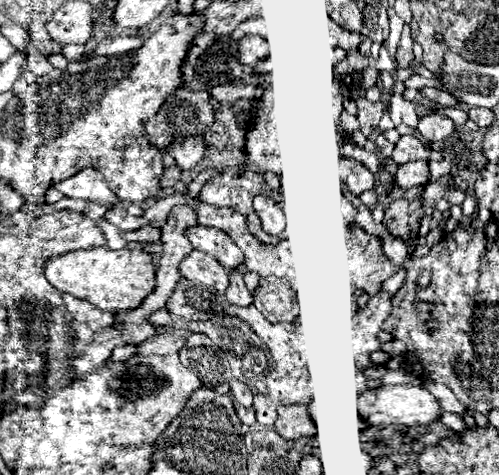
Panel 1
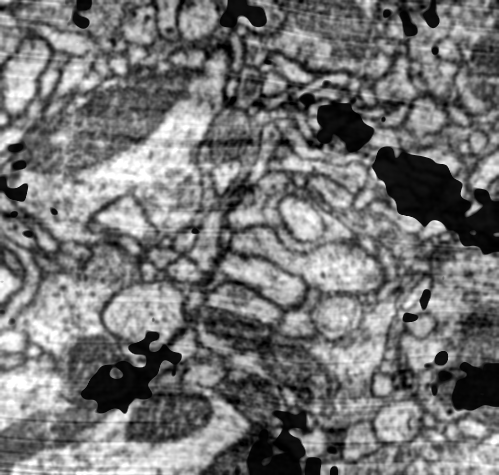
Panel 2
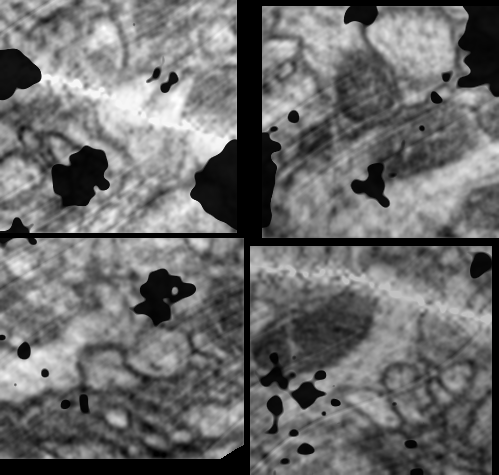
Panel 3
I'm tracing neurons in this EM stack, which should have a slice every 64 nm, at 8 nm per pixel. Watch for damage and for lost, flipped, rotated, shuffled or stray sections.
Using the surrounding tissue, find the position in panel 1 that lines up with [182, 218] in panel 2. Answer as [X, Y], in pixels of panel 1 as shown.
[149, 190]

